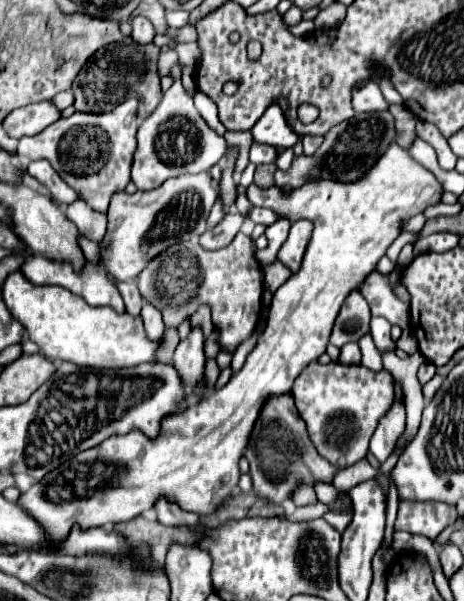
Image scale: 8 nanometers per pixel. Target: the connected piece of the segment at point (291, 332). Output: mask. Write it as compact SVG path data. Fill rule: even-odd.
M396 142L386 150L382 158L378 158L378 162L370 168L370 174L366 174L366 178L354 184L308 182L306 186L302 186L302 190L294 190L288 196L284 196L280 190L262 190L256 184L250 184L246 188L246 196L254 206L272 208L290 222L298 218L310 218L314 222L312 240L308 244L310 250L306 250L300 270L292 274L292 278L276 290L262 336L258 338L254 350L248 354L244 366L232 374L226 386L222 386L216 392L210 392L206 398L202 398L202 402L198 402L198 406L190 406L182 414L166 418L166 422L162 422L162 434L156 440L146 440L146 436L142 436L140 432L110 436L96 448L80 452L64 466L56 468L54 472L48 472L28 492L20 494L18 504L44 528L44 546L60 546L68 538L74 524L80 526L80 530L90 530L104 526L108 522L128 522L140 516L144 510L154 508L154 504L160 498L178 504L182 510L198 514L214 512L222 504L222 500L230 496L230 490L238 486L238 462L244 456L250 432L264 404L272 396L290 394L292 384L302 374L302 370L324 354L330 330L334 326L334 318L338 316L338 310L346 294L358 288L364 282L364 278L372 270L376 270L378 260L386 254L388 246L398 238L404 222L416 214L422 214L428 206L438 204L442 200L442 192L444 188L434 178L434 174L430 174L430 170L412 160L410 154Z

